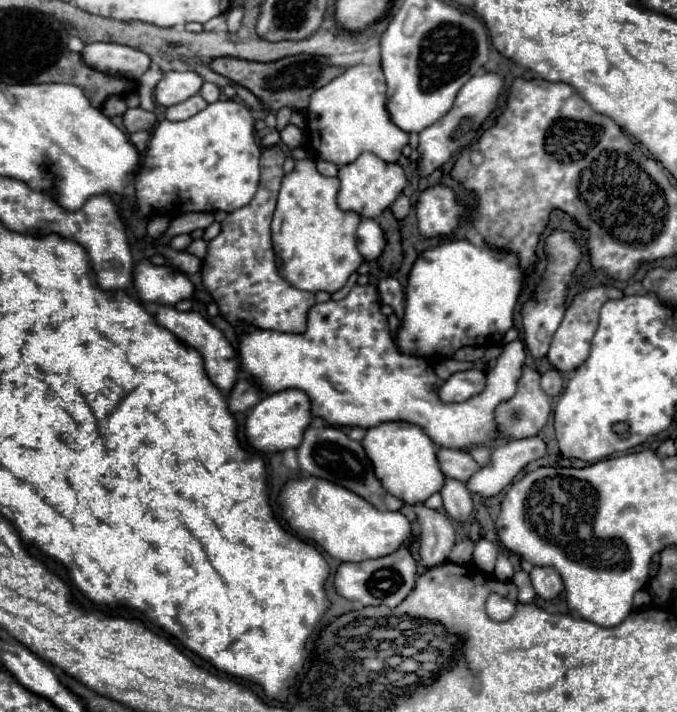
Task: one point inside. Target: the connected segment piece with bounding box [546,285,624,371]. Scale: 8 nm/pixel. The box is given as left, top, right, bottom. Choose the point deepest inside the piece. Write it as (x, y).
(570, 345)

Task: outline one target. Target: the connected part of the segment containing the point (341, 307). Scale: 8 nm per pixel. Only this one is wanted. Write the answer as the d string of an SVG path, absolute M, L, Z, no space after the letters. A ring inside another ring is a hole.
M354 285L348 297L342 301L316 303L308 313L308 329L302 335L260 331L250 327L244 329L240 339L242 369L246 369L260 383L264 393L302 389L312 401L312 413L326 419L330 425L370 429L386 421L406 421L422 427L438 447L468 449L474 445L486 445L488 441L500 443L502 439L496 439L496 423L492 423L492 411L496 411L496 403L502 403L516 393L516 383L522 375L522 365L526 359L524 343L516 339L502 347L498 363L492 371L488 371L488 383L480 395L464 403L444 403L438 397L440 381L434 373L434 367L426 359L410 357L396 349L390 333L386 331L386 317L380 313L380 305L374 305L374 301L380 301L376 287Z

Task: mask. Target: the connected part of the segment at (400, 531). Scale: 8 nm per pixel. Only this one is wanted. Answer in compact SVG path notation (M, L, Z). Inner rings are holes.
M300 477L288 481L278 503L284 511L284 519L302 539L316 543L340 561L378 559L398 551L412 537L412 525L400 511L378 511L366 499L360 499L360 495L326 479Z

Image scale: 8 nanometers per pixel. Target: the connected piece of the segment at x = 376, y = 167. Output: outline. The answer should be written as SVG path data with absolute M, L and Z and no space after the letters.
M364 153L356 161L340 167L338 179L342 183L338 193L338 207L344 211L356 211L360 217L378 217L406 187L404 169L398 163L384 163L372 153Z

